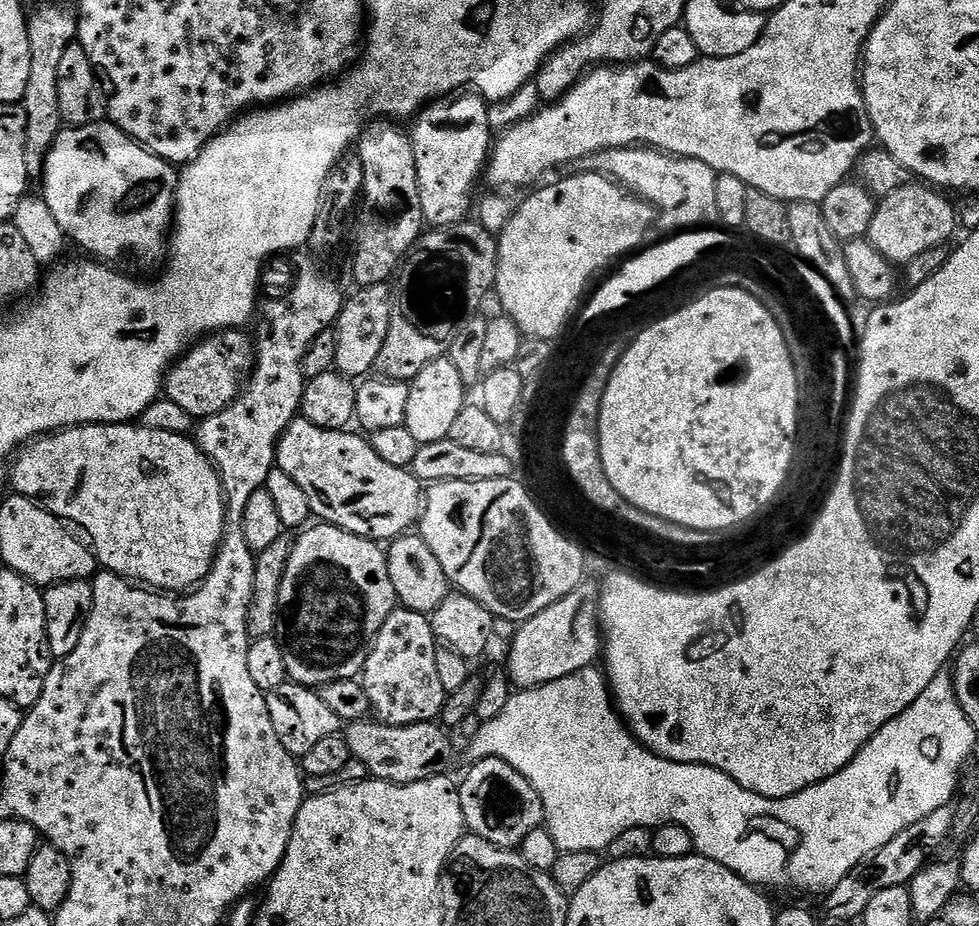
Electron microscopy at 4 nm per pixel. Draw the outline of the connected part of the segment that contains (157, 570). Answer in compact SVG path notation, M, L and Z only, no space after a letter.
M136 422L126 424L79 424L77 428L62 428L58 432L41 436L21 447L10 464L10 488L15 495L35 500L47 512L52 512L65 522L84 527L83 535L90 541L101 569L123 576L129 582L159 590L164 594L184 594L195 589L208 577L208 572L216 560L216 552L224 538L224 487L220 484L220 474L208 461L204 451L196 445L195 439L178 434L166 434L166 430L150 430Z

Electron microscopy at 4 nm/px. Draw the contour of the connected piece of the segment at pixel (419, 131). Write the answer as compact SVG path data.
M456 94L451 98L435 101L423 108L415 117L410 128L414 146L414 166L418 166L418 198L422 198L422 214L425 225L433 229L449 228L452 224L463 224L469 219L468 211L473 211L472 195L476 183L481 183L486 172L488 157L494 143L494 129L488 117L489 101L475 94Z

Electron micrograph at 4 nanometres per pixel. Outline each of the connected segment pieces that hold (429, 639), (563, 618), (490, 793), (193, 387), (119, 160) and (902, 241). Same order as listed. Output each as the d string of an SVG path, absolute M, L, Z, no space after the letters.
M398 606L390 614L390 618L386 618L386 622L382 622L382 630L378 630L378 634L373 638L372 646L368 650L366 666L358 677L361 686L366 690L366 698L370 698L370 706L372 707L371 715L375 717L379 723L389 724L390 726L410 726L411 724L427 724L435 721L437 717L439 717L440 711L444 709L444 698L446 693L441 683L441 677L438 675L437 671L437 659L435 657L437 649L438 641L432 629L432 622L425 613L415 612L409 608Z
M591 582L579 584L574 591L566 594L554 606L546 606L534 618L523 621L519 625L516 636L510 641L512 649L508 652L507 675L517 689L537 688L543 684L554 682L558 678L566 678L566 674L574 674L583 668L593 667L602 656L602 625L598 605L600 602L600 588Z
M497 756L475 761L471 767L464 781L461 779L458 784L465 829L499 848L519 849L526 834L544 824L544 807L538 790L534 790L529 780L518 774L510 762L502 762Z
M244 330L213 332L197 340L168 369L168 375L164 377L163 395L178 402L186 414L200 422L226 410L226 406L240 397L256 366L256 346L253 337L246 333Z
M111 122L81 128L68 126L60 131L44 159L42 198L50 206L58 226L62 226L65 237L84 251L81 253L109 266L137 264L140 268L152 268L166 256L176 210L177 179L178 172L173 165L137 144Z
M909 182L902 190L894 190L894 194L877 203L866 238L893 266L909 264L918 254L947 245L956 232L956 224L958 228L958 212L944 196L947 195L943 191L920 182Z

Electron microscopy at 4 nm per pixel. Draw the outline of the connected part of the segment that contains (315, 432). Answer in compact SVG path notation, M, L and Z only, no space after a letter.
M297 418L282 434L276 447L276 462L306 493L317 521L333 524L367 540L391 542L419 521L422 484L409 469L382 462L371 443L360 436L355 436L352 430L322 430L308 420Z

